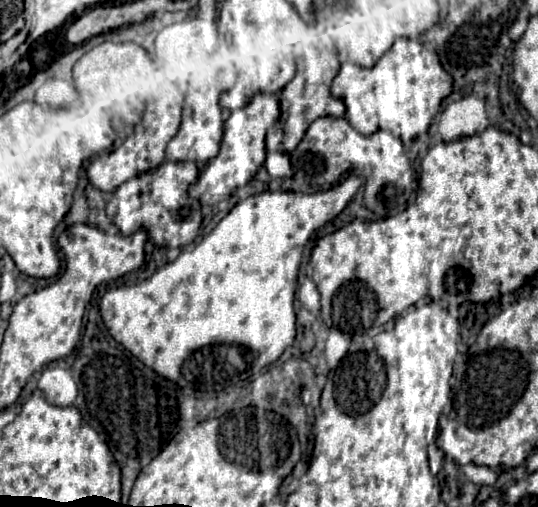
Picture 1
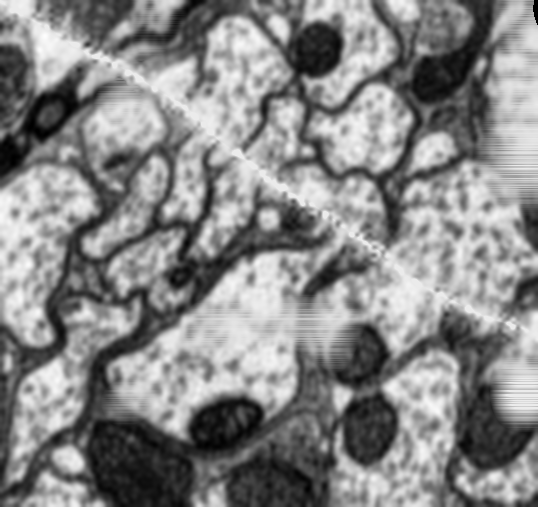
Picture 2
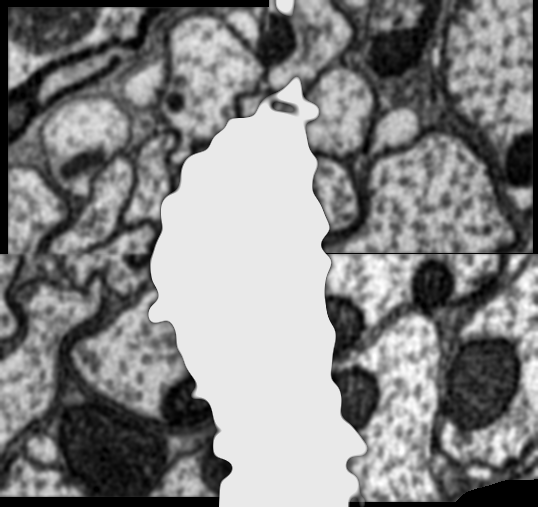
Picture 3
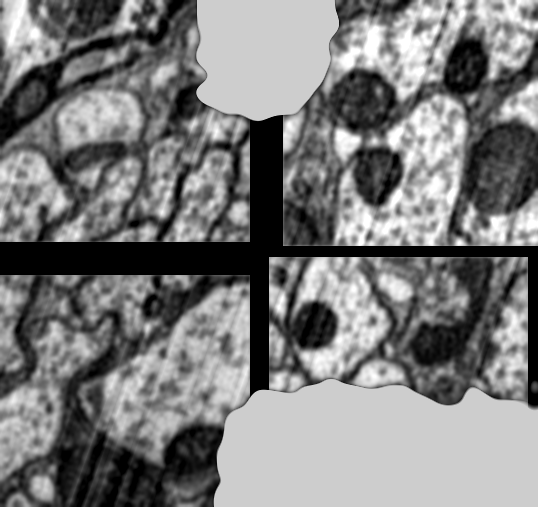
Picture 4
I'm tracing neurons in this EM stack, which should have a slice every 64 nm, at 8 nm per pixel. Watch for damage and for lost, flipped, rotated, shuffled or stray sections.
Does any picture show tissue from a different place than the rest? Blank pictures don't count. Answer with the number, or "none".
none

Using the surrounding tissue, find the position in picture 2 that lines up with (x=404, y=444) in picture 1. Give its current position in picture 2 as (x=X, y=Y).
(x=417, y=490)

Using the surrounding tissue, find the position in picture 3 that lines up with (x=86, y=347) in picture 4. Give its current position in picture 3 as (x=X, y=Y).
(x=75, y=306)

